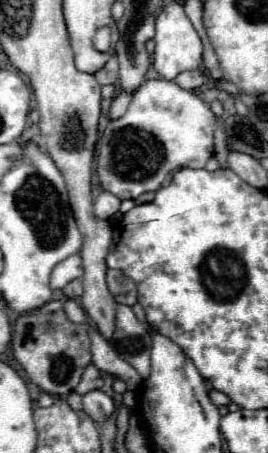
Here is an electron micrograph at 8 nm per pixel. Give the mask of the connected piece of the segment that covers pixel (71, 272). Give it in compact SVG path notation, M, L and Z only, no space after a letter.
M69 256L65 258L63 262L59 262L53 272L51 272L51 288L57 290L57 288L63 288L67 286L71 280L75 278L81 278L83 274L83 268L81 268L81 256Z

